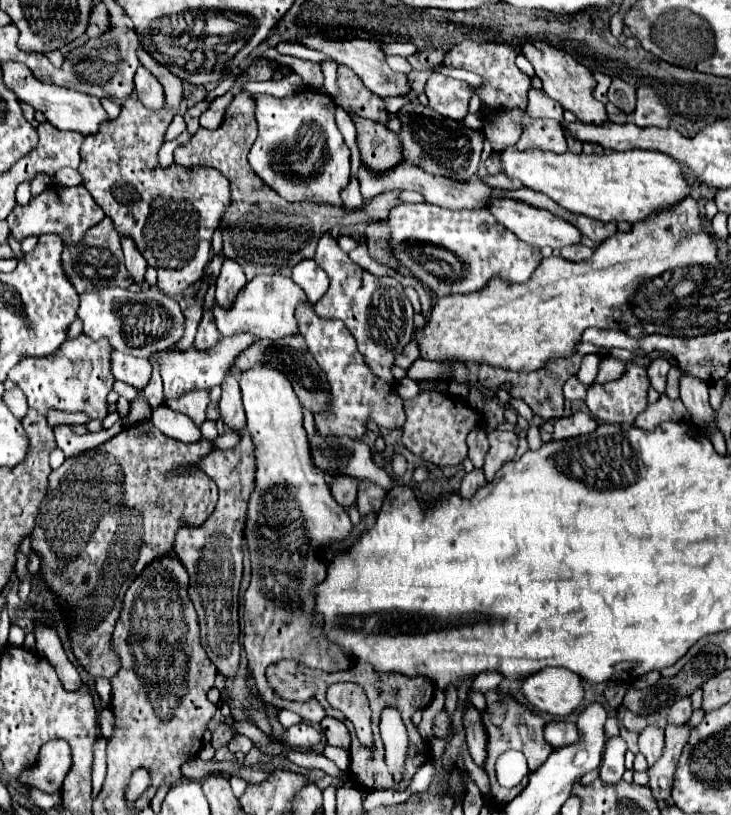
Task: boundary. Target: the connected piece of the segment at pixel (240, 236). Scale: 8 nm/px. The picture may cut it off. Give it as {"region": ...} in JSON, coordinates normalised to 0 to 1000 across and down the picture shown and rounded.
{"region":[[[319,243],[316,255],[305,263],[305,312],[332,329],[338,344],[354,336],[379,334],[387,326],[401,329],[409,319],[420,319],[431,312],[434,297],[445,287],[456,287],[456,263],[439,258],[431,250],[398,250],[398,255],[357,255]]]}

